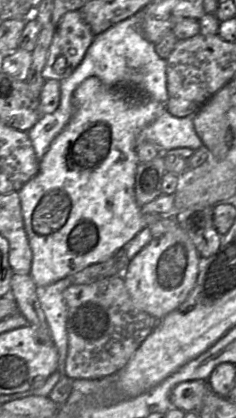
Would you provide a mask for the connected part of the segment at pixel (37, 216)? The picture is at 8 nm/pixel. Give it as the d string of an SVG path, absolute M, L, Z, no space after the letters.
M90 76L80 83L74 90L72 96L73 113L62 131L51 142L47 152L39 160L37 173L30 178L18 191L24 227L32 251L32 265L30 276L36 286L48 286L61 279L64 279L76 272L79 272L89 265L106 261L115 253L123 251L126 245L146 226L158 220L161 214L144 216L141 206L135 198L135 173L138 165L136 157L137 137L142 129L156 120L166 109L165 105L152 98L140 95L139 92L125 92L118 88L105 86L96 76Z

